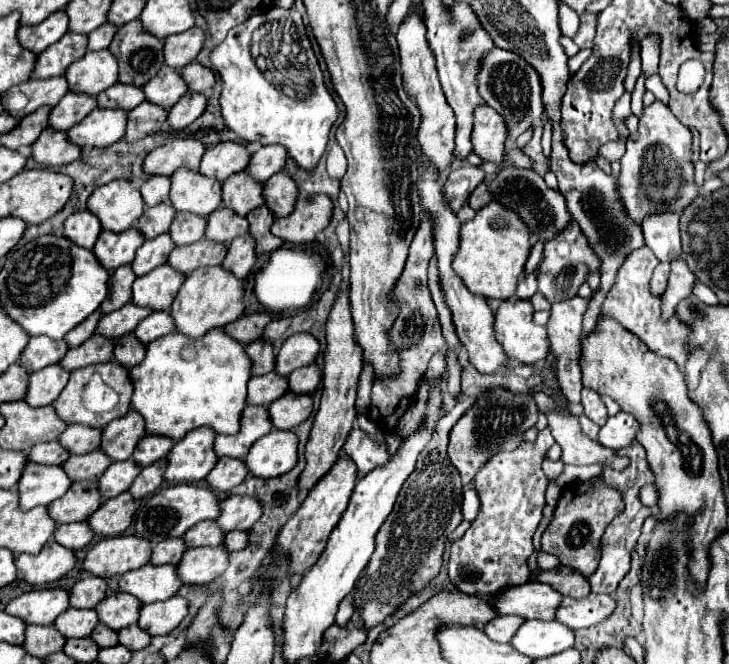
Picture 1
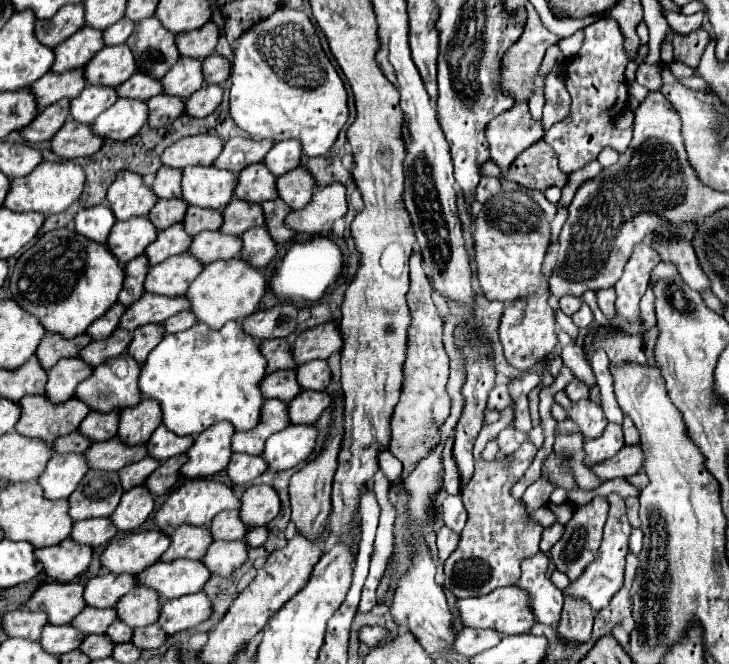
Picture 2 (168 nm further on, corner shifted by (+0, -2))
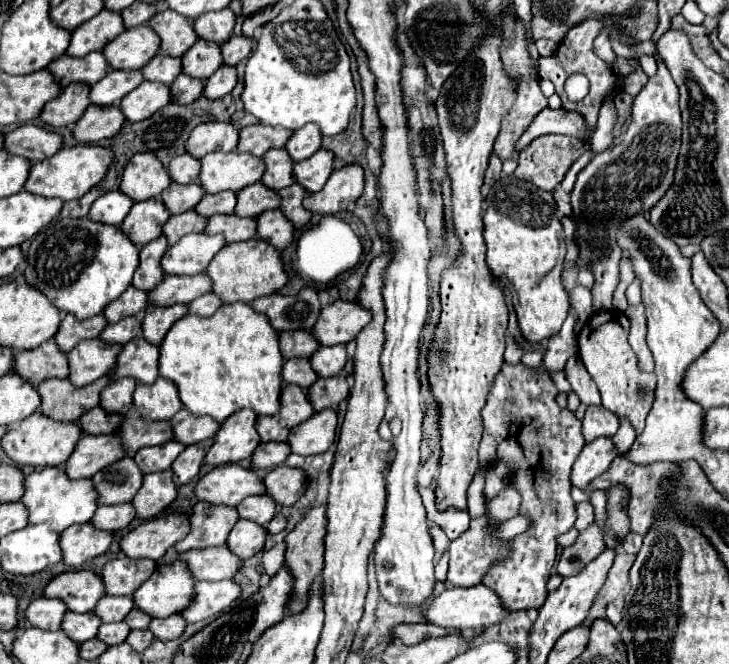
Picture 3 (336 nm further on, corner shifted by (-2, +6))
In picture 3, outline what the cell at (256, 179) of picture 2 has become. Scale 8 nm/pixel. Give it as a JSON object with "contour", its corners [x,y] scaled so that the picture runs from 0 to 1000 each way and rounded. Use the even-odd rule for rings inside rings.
{"contour":[[[374,223],[369,226],[361,241],[366,241],[366,259],[361,262],[361,277],[366,277],[366,283],[383,286],[391,280],[405,277],[405,265],[402,265],[402,241],[396,235],[396,229],[391,223]]]}

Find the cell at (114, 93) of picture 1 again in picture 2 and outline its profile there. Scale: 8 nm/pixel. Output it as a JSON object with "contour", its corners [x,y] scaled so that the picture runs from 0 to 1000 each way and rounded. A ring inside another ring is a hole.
{"contour":[[[185,108],[177,120],[171,120],[160,133],[160,142],[163,142],[163,148],[202,154],[204,148],[221,142],[221,127],[218,127],[218,120],[210,120],[207,114],[199,114],[196,108]]]}

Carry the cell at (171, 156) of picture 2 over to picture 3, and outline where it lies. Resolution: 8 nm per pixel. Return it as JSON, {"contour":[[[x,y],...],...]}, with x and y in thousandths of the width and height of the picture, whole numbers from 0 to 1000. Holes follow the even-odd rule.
{"contour":[[[284,184],[273,187],[257,211],[257,229],[262,235],[278,238],[289,229],[320,229],[325,226],[328,196],[311,184]]]}

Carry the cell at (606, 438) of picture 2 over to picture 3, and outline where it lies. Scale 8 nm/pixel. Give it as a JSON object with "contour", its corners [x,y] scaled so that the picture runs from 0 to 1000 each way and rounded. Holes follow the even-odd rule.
{"contour":[[[822,660],[802,669],[794,690],[786,699],[783,729],[789,735],[805,735],[813,720],[835,708],[838,696],[846,690],[846,678],[838,660]]]}

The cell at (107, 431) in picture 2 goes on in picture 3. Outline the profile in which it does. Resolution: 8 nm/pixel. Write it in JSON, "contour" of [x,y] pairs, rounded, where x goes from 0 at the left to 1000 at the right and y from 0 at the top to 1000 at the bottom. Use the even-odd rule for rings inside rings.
{"contour":[[[166,569],[155,572],[144,587],[139,590],[139,611],[147,620],[158,620],[166,627],[174,627],[182,611],[182,587],[185,587],[185,572],[182,569]]]}

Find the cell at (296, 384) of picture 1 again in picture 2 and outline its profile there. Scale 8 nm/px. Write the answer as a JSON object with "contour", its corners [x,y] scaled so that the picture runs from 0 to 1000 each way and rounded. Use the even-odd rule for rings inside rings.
{"contour":[[[429,542],[407,551],[407,575],[416,587],[446,587],[454,575],[449,542]]]}

